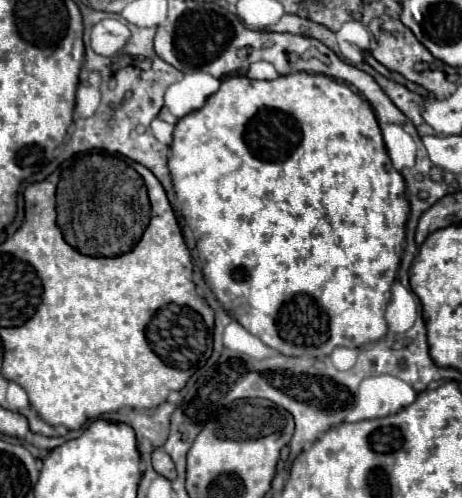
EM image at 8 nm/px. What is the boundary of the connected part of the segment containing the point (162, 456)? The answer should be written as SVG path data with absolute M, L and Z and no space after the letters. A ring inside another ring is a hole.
M155 449L155 451L153 451L153 469L155 469L159 475L171 479L171 481L177 477L175 465L173 465L171 457L169 457L163 449Z

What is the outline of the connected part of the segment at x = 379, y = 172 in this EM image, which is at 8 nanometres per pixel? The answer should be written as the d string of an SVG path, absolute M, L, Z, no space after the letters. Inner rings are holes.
M311 73L279 75L273 81L253 81L241 75L225 77L219 91L207 99L203 109L177 121L169 171L181 213L197 237L197 251L201 259L205 259L201 261L205 283L211 287L217 301L225 305L249 333L289 357L321 357L329 355L337 347L361 347L363 343L379 341L387 335L385 309L391 299L391 285L403 253L409 201L405 199L405 181L385 151L381 129L371 105L349 85L327 75Z

